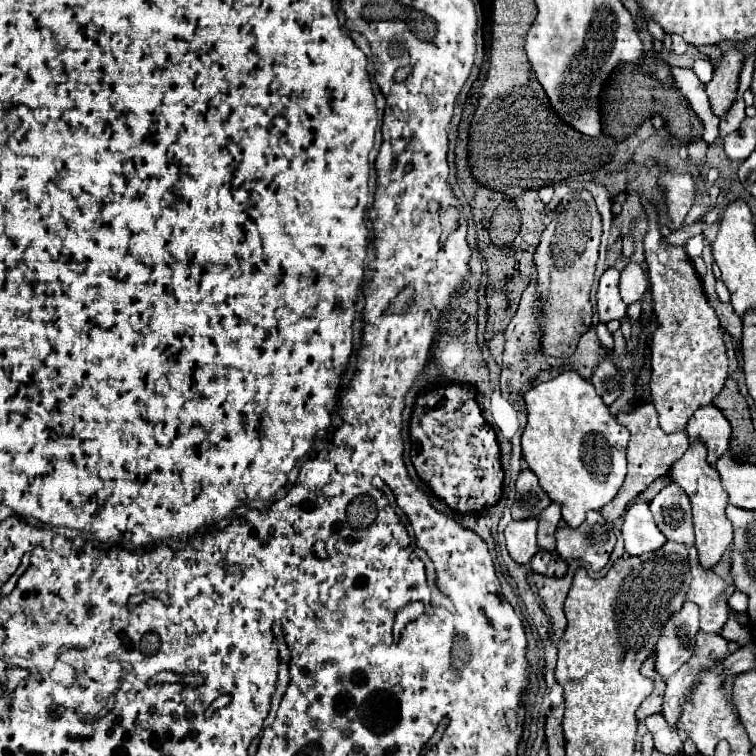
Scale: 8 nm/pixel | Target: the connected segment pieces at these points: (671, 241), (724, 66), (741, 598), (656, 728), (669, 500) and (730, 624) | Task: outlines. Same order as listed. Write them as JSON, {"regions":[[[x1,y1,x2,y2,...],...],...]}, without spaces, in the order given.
{"regions":[[[697,221,697,223,693,223,691,227,685,227,685,229,679,229,679,231,671,231,663,241,667,241,667,245,681,245,681,247,683,247,689,237,693,237,693,235,697,235,697,233,703,233,703,231,703,223]],[[737,49,725,53,713,79,705,85,707,97,711,101,711,109,717,117,723,117,731,107,731,103,735,101,741,63,743,63,743,55]],[[735,589,735,593,729,597,729,607,735,613,745,613,747,611,747,595,741,593,739,589]],[[661,713,647,717,645,727,653,735,655,749,659,753,665,753,665,755,679,755,679,753,683,753,683,739,679,737,677,729,671,727,665,721,665,717]],[[669,483,653,497,649,505,655,525,669,541,693,545,695,537,691,523,691,503,687,493,677,483]],[[729,615,727,623,725,623,723,629,721,629,721,635,723,635,727,641,739,641,739,645,749,643,749,639,751,639,749,631,739,625,739,621,737,621,735,615]]]}

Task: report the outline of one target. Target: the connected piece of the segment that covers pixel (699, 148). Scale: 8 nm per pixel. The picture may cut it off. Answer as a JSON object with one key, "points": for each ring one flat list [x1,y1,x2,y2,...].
{"points":[[693,141,687,145,687,151,689,151,689,157,695,161,695,163,703,163,705,159,705,153,707,153,707,143,705,141]]}

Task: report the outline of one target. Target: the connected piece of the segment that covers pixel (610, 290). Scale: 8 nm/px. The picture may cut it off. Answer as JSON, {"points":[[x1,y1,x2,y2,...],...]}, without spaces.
{"points":[[615,267,601,275,597,289,597,309,599,321,607,323,611,319,623,319,627,315,627,305,619,295,619,271]]}

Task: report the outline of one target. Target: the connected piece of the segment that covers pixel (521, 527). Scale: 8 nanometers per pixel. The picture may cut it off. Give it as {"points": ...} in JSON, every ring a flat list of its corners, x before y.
{"points":[[537,519,511,521,505,527,505,543,511,559,519,565,529,565,531,557,539,551,535,543,535,525]]}

